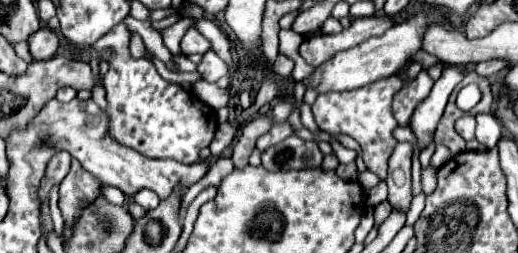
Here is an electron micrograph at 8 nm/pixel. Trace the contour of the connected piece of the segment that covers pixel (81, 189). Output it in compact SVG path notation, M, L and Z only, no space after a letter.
M72 161L68 175L60 183L60 209L66 225L70 227L84 205L96 197L100 197L100 181L86 173L78 161Z

